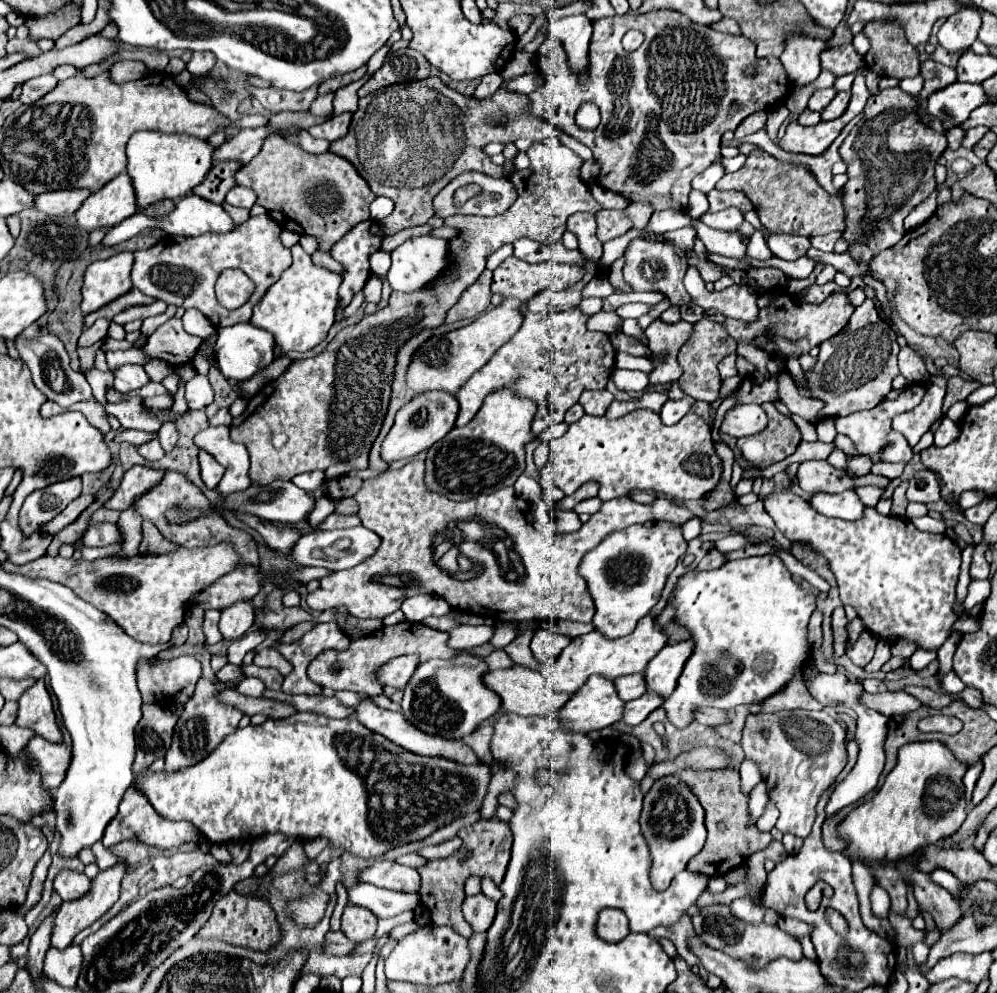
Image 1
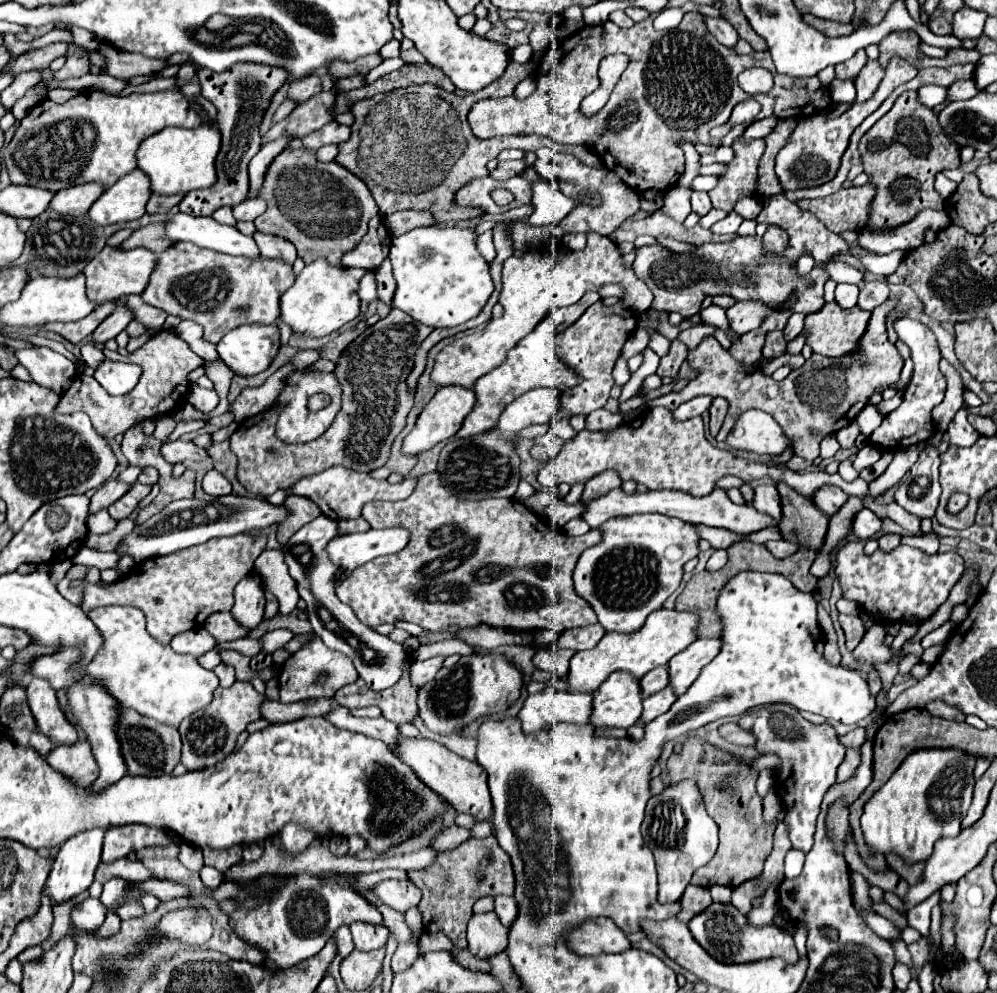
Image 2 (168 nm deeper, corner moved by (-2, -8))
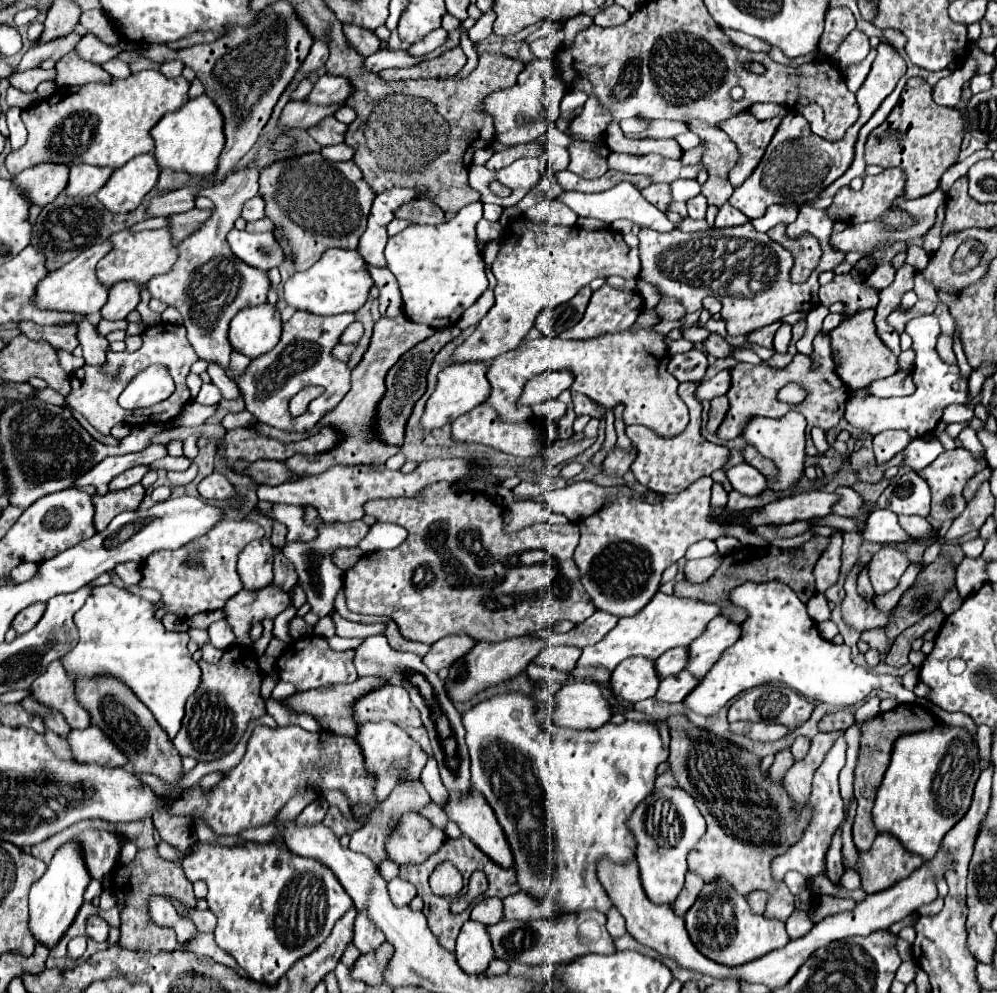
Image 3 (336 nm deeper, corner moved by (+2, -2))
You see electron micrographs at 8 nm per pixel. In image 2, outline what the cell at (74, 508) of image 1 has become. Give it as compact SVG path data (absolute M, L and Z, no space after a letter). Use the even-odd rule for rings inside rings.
M107 480L91 498L91 514L101 510L101 508L107 508L111 506L115 500L119 500L127 490L131 488L131 484L125 484L125 482L119 482L119 480Z

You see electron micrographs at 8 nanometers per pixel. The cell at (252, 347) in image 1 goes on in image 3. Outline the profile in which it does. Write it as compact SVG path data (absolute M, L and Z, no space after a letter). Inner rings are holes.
M275 306L243 308L229 326L229 344L233 352L245 354L251 360L267 354L281 338L281 318Z

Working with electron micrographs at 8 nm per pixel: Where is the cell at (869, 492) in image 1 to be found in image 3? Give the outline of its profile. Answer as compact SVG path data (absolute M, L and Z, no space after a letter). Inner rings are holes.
M835 532L829 538L829 546L819 556L819 562L813 568L815 574L815 588L817 592L825 592L829 586L833 586L839 578L839 566L841 566L841 542L843 532Z

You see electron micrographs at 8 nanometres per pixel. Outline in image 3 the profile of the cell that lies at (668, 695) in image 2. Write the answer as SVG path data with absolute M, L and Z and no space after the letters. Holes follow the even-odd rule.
M685 670L675 676L667 676L661 680L655 698L661 702L681 702L697 686L697 682L699 682L699 678L693 678Z

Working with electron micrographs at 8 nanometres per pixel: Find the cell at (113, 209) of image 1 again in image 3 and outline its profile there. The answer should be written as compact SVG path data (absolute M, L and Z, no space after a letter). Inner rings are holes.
M151 154L135 156L131 162L111 174L107 184L95 194L97 200L113 214L133 212L145 194L157 184L159 166Z

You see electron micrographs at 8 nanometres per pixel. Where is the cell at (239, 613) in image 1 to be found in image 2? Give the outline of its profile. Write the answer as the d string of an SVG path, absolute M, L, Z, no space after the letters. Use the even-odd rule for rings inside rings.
M249 572L235 586L235 606L231 612L241 626L253 630L263 620L265 602L267 600L265 600L265 592L263 592L263 582L255 576L255 572Z

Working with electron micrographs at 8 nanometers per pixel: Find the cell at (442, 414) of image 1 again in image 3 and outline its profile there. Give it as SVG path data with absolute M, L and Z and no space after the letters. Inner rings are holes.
M483 362L451 364L445 370L441 370L437 388L425 404L425 414L421 416L421 426L429 432L435 428L443 428L451 420L457 420L459 416L467 414L469 410L473 410L475 406L485 402L485 398L489 394L489 382L487 382L485 374L487 374L487 364L483 364Z

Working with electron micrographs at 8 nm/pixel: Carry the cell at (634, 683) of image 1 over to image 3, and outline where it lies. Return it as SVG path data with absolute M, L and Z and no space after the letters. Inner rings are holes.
M677 646L677 648L667 650L655 660L655 670L659 678L667 678L671 674L679 674L685 668L685 662L687 662L687 648Z

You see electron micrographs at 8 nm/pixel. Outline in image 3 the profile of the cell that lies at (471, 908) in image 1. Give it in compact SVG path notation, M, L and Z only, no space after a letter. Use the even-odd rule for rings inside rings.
M467 920L459 932L455 956L467 974L481 974L495 958L487 926L475 920Z

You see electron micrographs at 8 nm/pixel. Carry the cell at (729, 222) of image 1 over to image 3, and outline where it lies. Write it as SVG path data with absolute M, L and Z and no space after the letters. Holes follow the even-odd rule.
M729 202L719 208L719 214L717 214L717 218L715 218L715 226L717 226L717 228L741 226L741 224L745 224L745 222L749 222L749 218L745 218L745 214L739 212L739 210L735 210Z

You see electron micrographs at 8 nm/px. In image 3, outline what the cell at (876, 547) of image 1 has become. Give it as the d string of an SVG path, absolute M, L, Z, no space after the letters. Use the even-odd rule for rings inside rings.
M739 464L735 468L729 468L727 478L737 492L747 496L759 496L767 486L767 478L749 464Z

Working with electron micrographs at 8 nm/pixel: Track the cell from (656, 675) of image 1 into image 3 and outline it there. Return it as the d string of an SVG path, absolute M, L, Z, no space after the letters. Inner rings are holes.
M717 616L713 618L705 632L689 644L689 660L685 670L691 672L695 678L703 678L707 670L719 660L725 648L729 648L739 638L739 626L727 622L727 618Z

